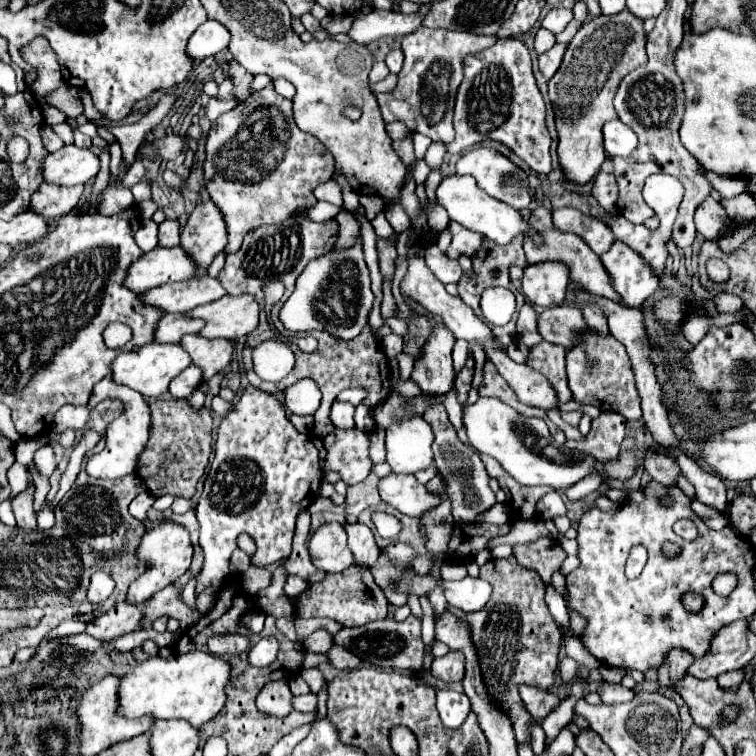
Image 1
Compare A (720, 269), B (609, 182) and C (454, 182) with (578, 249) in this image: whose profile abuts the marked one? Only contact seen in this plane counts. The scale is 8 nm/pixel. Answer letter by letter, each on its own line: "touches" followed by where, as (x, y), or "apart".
A: apart
B: apart
C: touches (535, 232)

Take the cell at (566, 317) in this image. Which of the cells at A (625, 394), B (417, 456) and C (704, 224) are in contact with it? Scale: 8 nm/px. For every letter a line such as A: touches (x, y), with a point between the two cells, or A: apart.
A: touches (577, 339)
B: apart
C: apart

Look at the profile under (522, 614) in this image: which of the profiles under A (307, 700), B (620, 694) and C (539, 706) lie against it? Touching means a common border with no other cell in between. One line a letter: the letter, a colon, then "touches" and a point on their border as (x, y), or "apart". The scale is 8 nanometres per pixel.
A: apart
B: apart
C: touches (525, 703)

